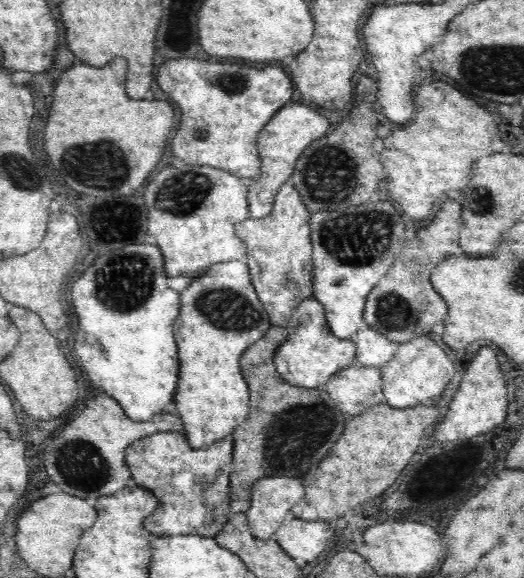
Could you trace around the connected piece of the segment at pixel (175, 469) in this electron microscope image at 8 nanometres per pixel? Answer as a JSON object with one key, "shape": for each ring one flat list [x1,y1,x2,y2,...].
{"shape":[[164,431,136,439,125,450,125,461,131,472,131,484,152,491,158,499,158,507,144,518,144,528,152,536,196,535,215,538,230,520,230,476,233,472,233,435,228,435,210,446,194,450,181,431]]}

